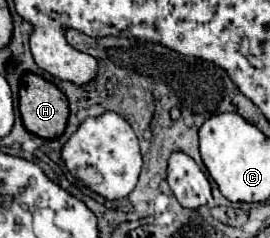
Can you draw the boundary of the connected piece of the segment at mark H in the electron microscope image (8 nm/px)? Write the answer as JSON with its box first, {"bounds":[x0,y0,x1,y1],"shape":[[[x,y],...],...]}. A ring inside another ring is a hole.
{"bounds":[20,73,68,139],"shape":[[[26,73],[20,81],[20,115],[30,133],[56,139],[68,123],[68,99],[54,83]]]}

